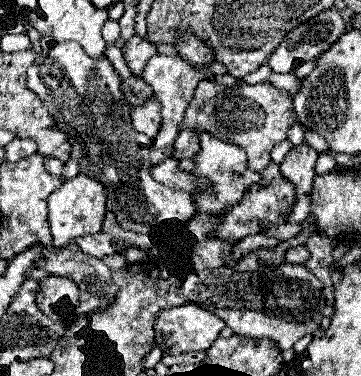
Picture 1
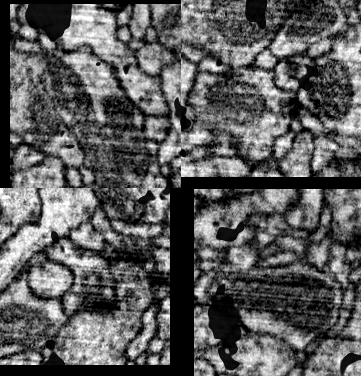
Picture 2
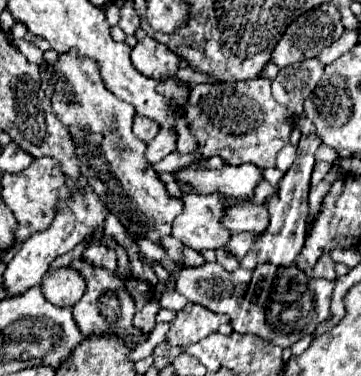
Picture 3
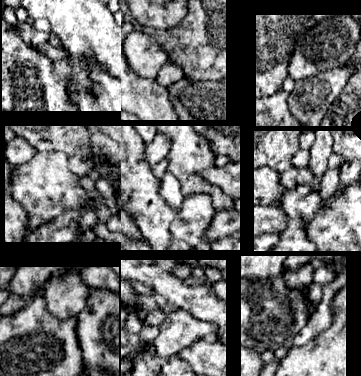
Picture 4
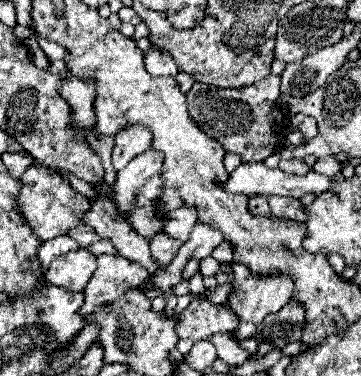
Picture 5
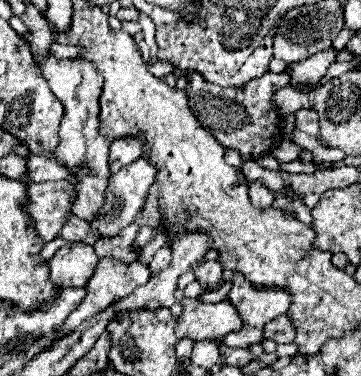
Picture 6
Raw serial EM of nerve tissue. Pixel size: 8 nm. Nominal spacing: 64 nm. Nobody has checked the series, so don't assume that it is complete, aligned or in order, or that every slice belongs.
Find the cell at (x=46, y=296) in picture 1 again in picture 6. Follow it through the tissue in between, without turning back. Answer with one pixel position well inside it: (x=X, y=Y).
(x=73, y=267)

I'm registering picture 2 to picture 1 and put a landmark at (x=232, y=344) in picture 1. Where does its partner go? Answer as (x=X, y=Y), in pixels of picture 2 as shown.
(x=245, y=344)

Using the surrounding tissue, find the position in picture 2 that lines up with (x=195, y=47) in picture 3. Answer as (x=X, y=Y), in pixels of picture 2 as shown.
(x=195, y=35)

